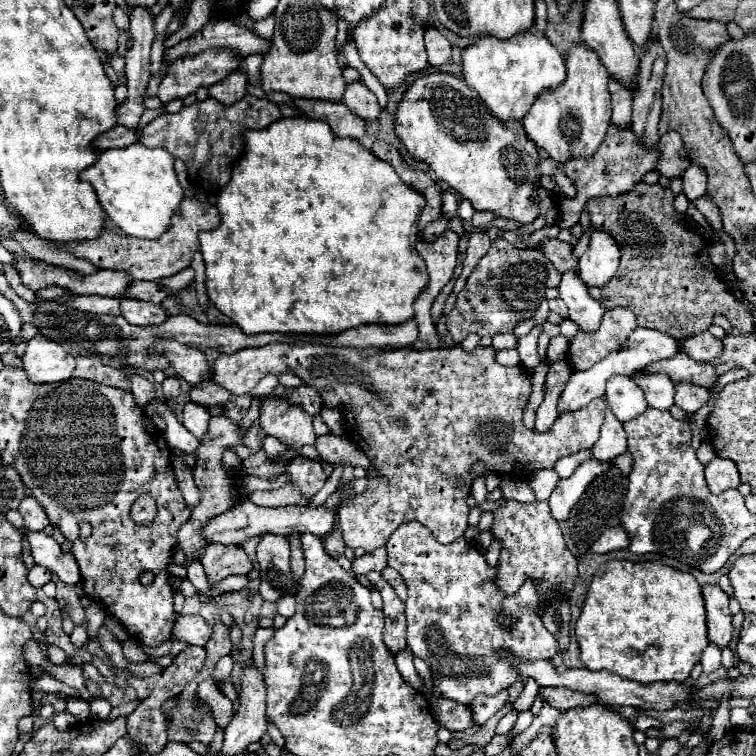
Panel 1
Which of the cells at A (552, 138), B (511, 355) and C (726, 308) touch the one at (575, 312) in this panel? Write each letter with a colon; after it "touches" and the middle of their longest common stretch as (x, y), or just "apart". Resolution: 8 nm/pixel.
A: apart
B: apart
C: touches (595, 298)

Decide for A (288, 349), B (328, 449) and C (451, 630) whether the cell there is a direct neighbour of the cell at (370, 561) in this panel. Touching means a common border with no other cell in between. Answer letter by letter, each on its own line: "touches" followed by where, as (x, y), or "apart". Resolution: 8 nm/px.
A: touches (375, 549)
B: apart
C: touches (386, 555)

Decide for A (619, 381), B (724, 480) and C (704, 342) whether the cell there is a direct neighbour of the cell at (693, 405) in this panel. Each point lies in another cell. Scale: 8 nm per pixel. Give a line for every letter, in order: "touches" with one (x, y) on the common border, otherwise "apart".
A: apart
B: apart
C: apart

